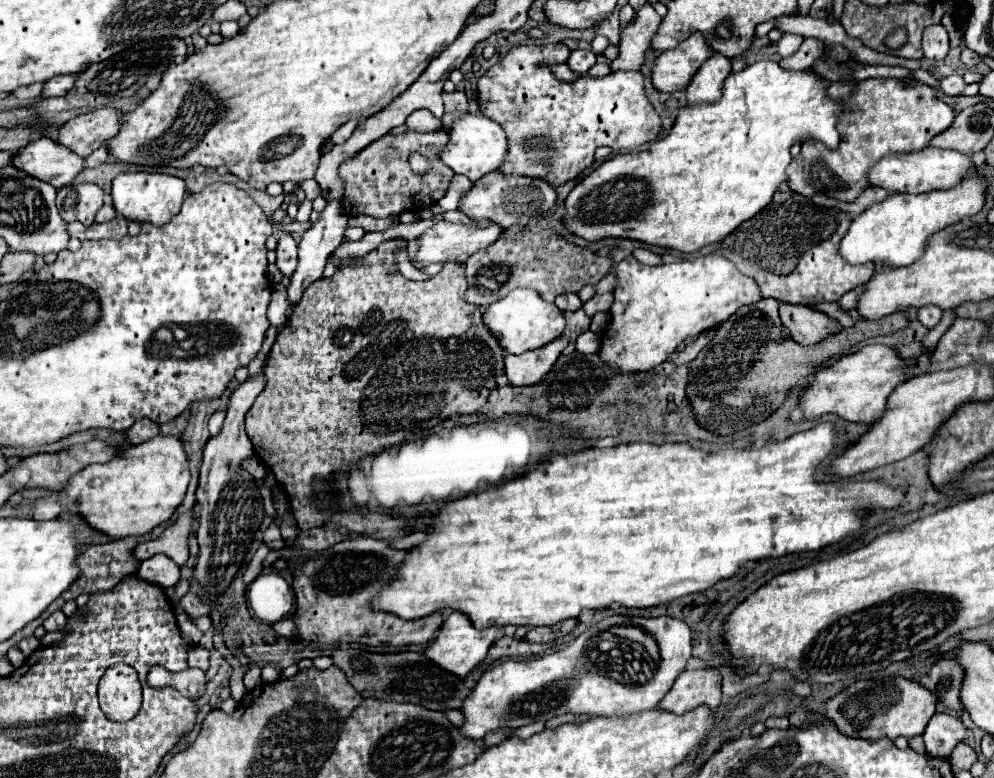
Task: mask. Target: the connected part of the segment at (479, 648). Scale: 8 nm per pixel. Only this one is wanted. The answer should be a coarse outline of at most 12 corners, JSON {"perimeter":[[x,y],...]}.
{"perimeter":[[464,612],[444,618],[426,650],[464,678],[486,658],[504,628],[478,630]]}

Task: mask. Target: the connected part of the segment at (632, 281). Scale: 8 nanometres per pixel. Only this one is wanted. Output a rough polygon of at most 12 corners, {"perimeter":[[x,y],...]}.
{"perimeter":[[720,254],[614,266],[600,358],[652,370],[762,300]]}

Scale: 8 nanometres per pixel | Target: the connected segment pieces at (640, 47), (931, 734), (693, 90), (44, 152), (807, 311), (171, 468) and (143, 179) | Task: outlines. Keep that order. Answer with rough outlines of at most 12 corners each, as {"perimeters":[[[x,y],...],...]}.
{"perimeters":[[[644,4],[620,34],[612,70],[640,70],[662,18]],[[936,712],[922,738],[932,758],[966,740],[958,716]],[[710,56],[686,88],[686,104],[714,104],[730,60]],[[42,136],[12,164],[54,188],[72,184],[86,158]],[[780,302],[782,324],[800,344],[840,330],[828,314]],[[154,436],[38,498],[32,518],[64,508],[110,538],[168,522],[190,460]],[[122,172],[112,180],[120,216],[166,224],[186,184],[158,172]]]}

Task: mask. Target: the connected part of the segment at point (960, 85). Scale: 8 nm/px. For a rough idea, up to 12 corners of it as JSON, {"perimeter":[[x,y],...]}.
{"perimeter":[[962,76],[942,78],[940,86],[948,96],[962,96]]}

